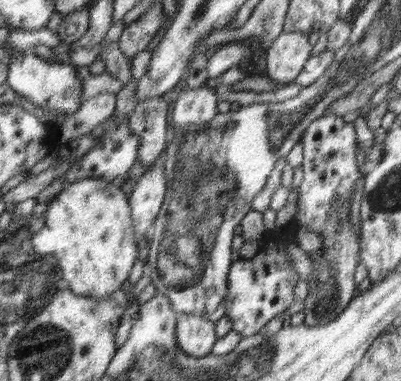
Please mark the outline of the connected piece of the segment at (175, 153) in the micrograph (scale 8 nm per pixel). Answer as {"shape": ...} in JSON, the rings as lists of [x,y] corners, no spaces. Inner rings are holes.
{"shape":[[[346,43],[340,49],[335,50],[335,57],[332,59],[326,72],[322,74],[316,82],[310,84],[310,86],[302,87],[302,90],[299,90],[297,96],[290,100],[280,103],[252,103],[249,105],[241,105],[239,110],[218,114],[214,119],[210,120],[210,122],[199,123],[198,126],[183,128],[183,130],[175,130],[175,128],[173,128],[168,132],[169,143],[165,154],[167,160],[163,166],[164,176],[166,176],[166,197],[163,201],[162,209],[153,224],[150,234],[150,241],[152,242],[151,249],[149,250],[146,263],[151,268],[151,282],[154,284],[156,292],[166,296],[166,299],[170,299],[170,305],[173,305],[174,313],[196,313],[210,322],[216,322],[225,316],[226,308],[223,303],[228,288],[227,278],[229,277],[229,270],[233,263],[231,254],[235,228],[241,224],[242,217],[252,210],[254,198],[258,195],[258,192],[261,192],[262,188],[264,188],[264,184],[266,184],[278,160],[285,158],[291,148],[301,140],[305,128],[317,118],[322,117],[323,112],[334,103],[335,100],[351,92],[362,79],[366,78],[364,73],[371,74],[371,72],[373,73],[375,71],[373,68],[370,68],[370,65],[362,67],[362,57],[352,57],[348,53],[350,47],[351,44]]]}

